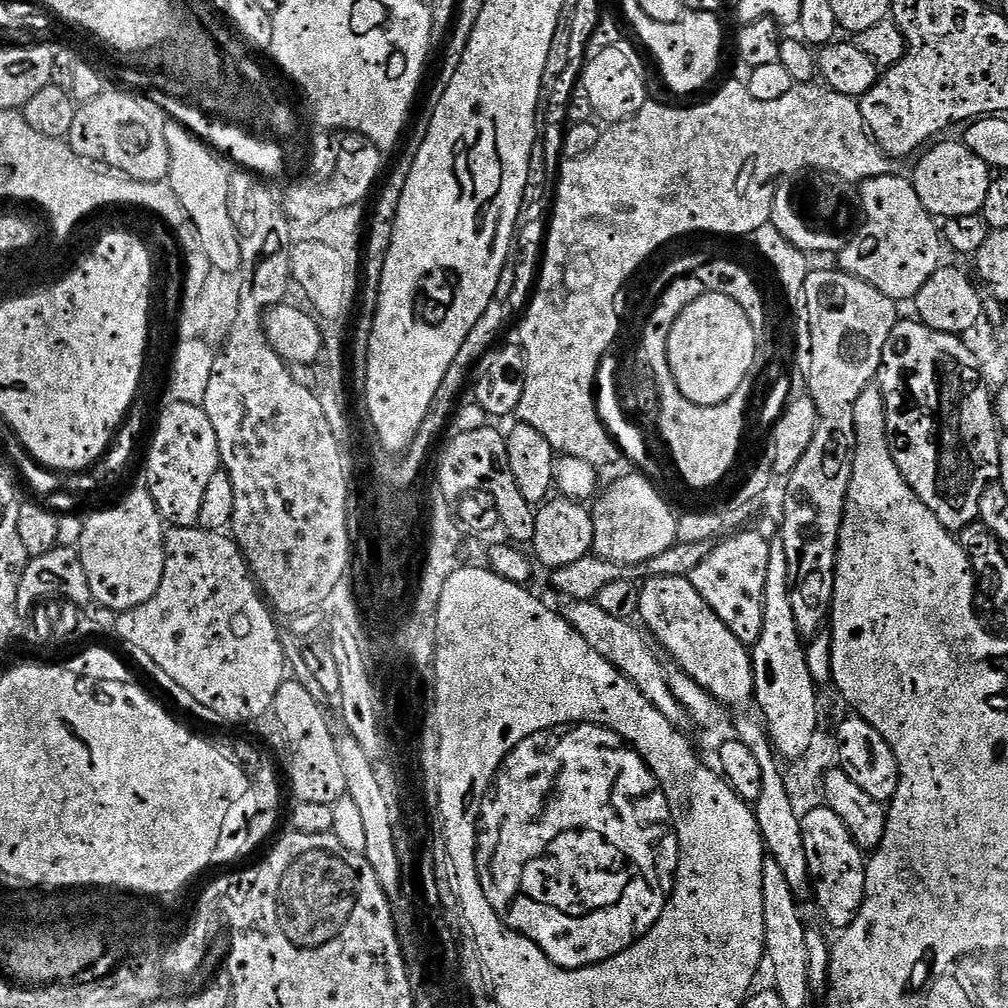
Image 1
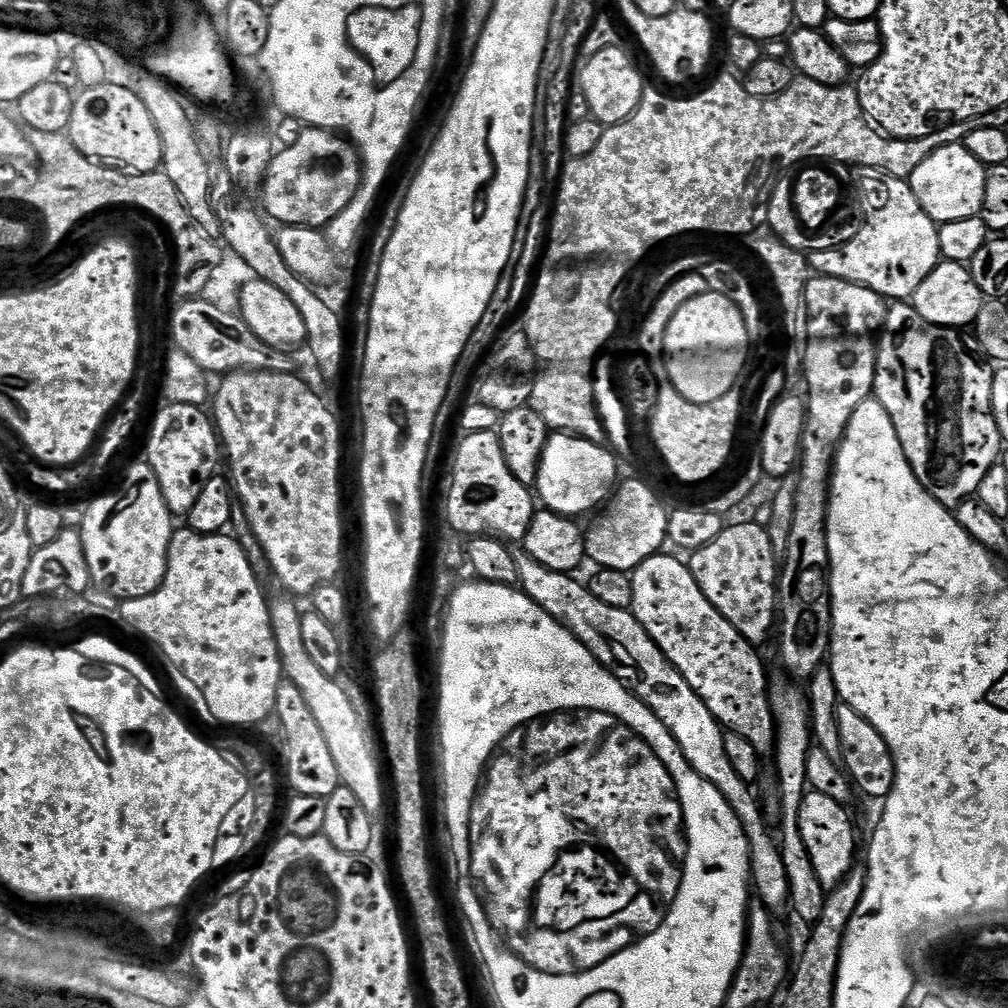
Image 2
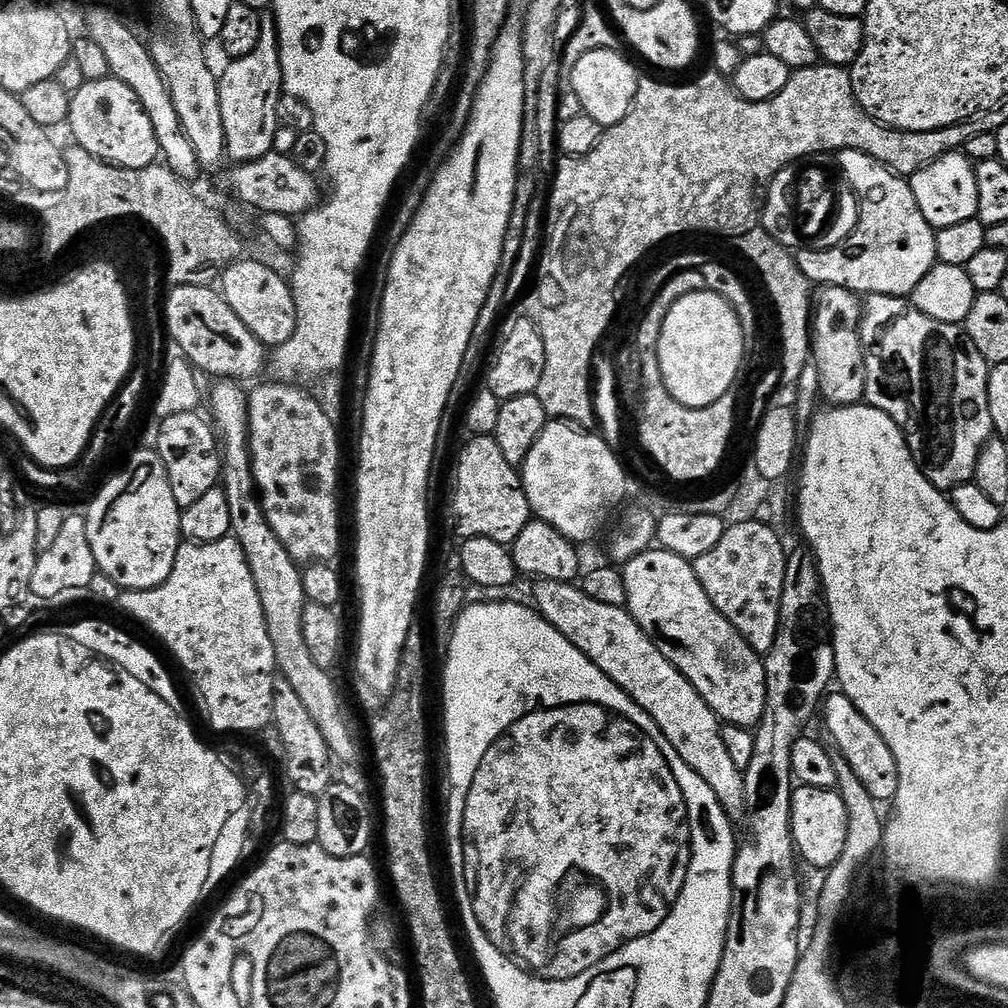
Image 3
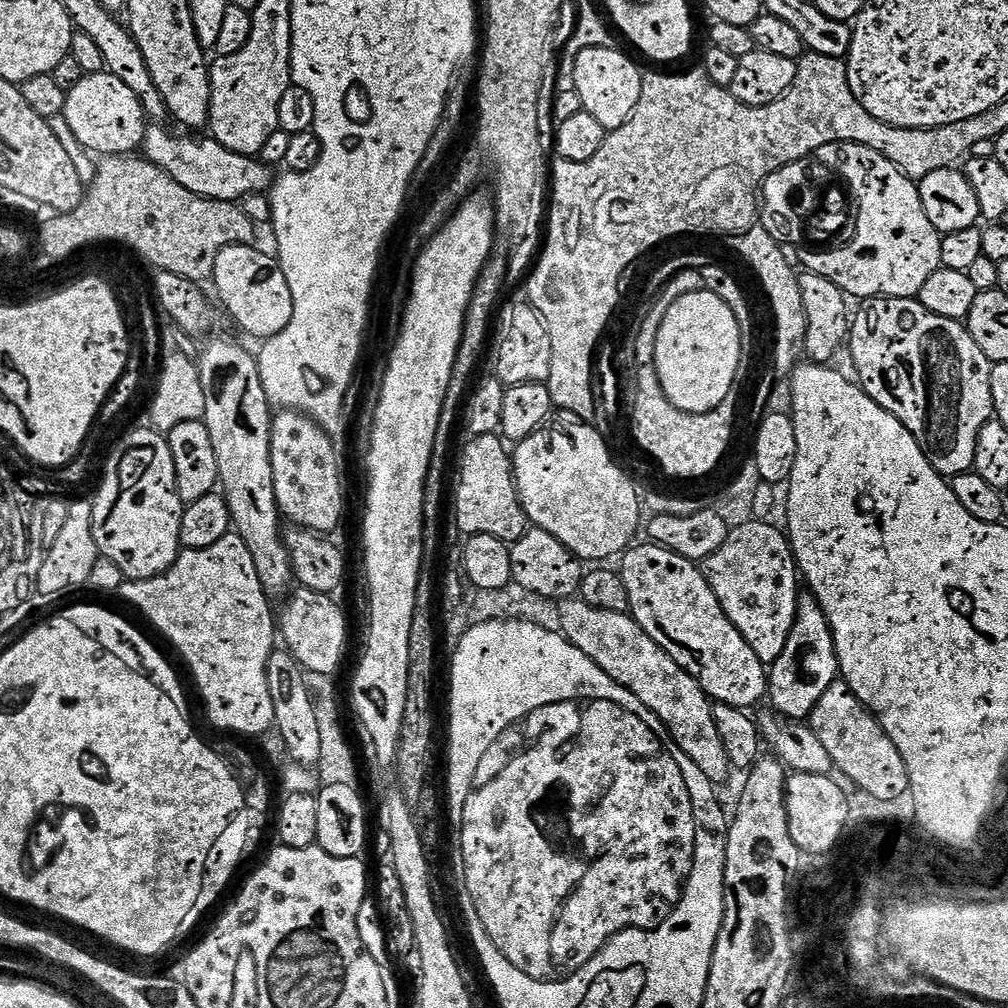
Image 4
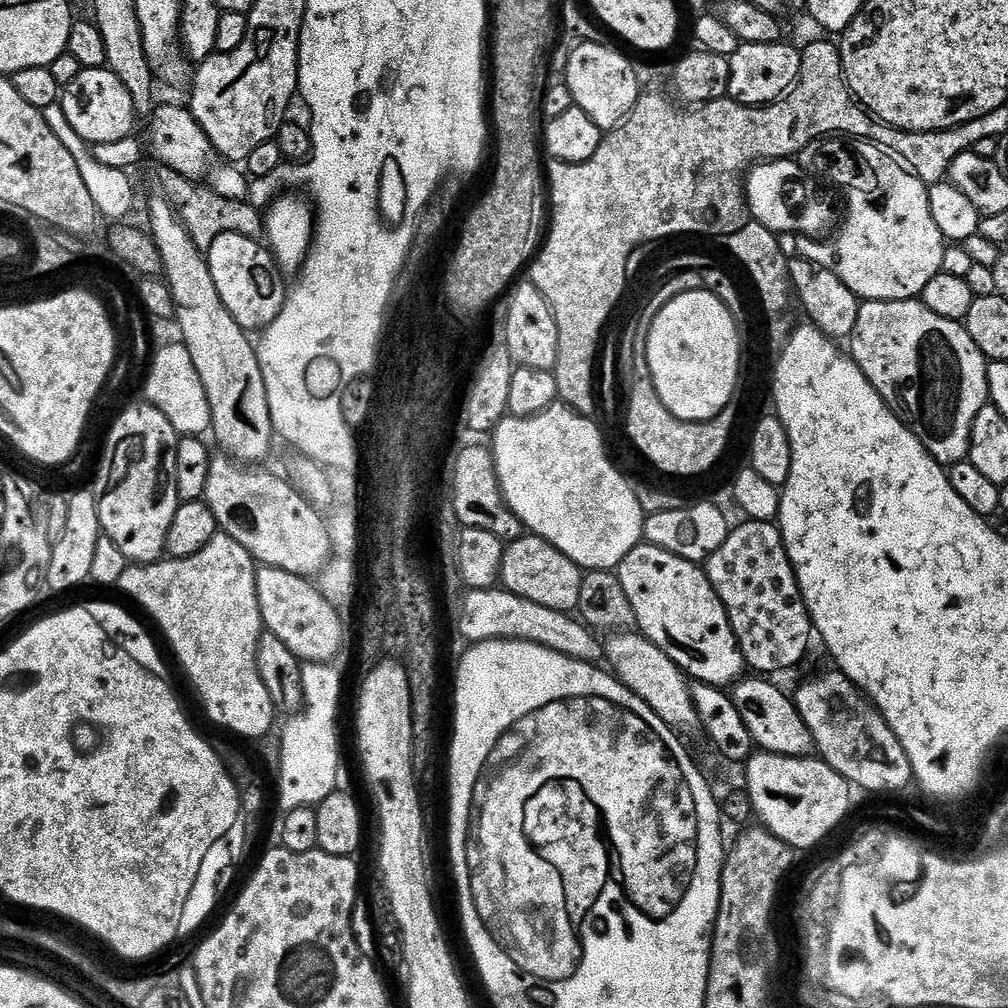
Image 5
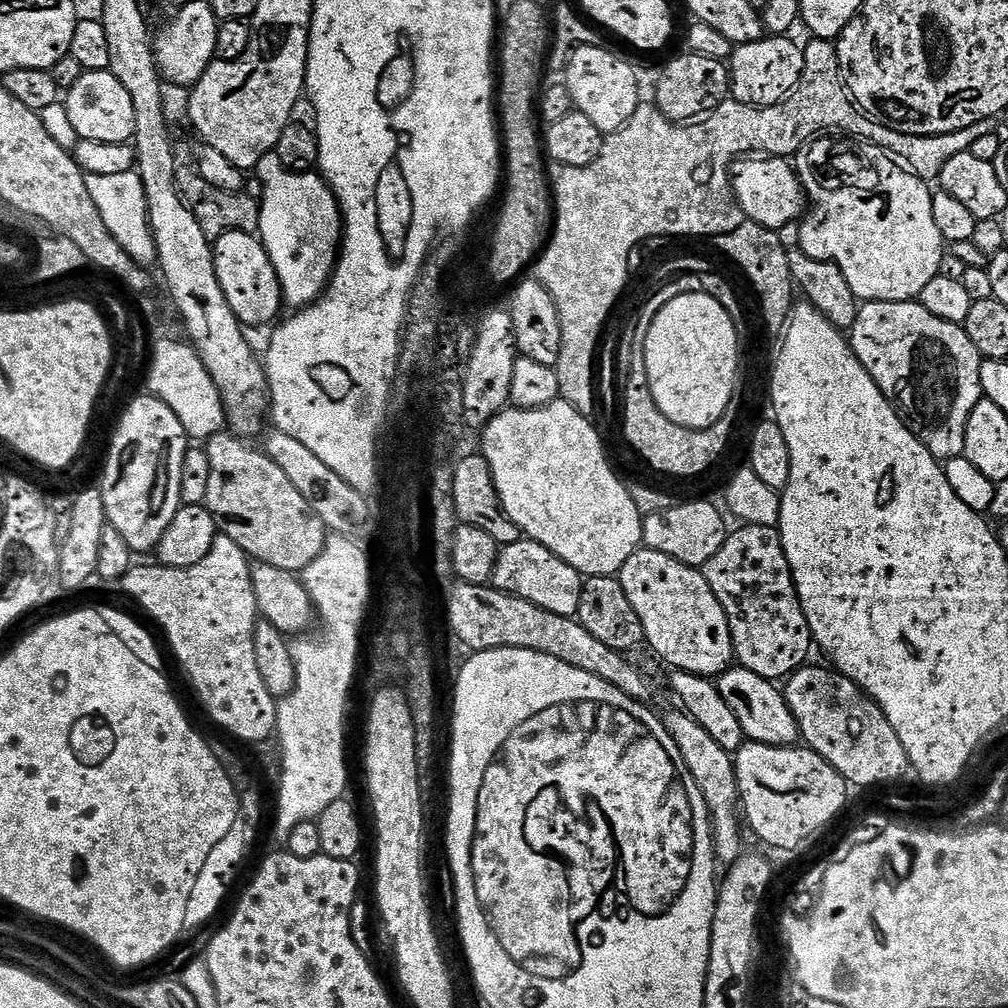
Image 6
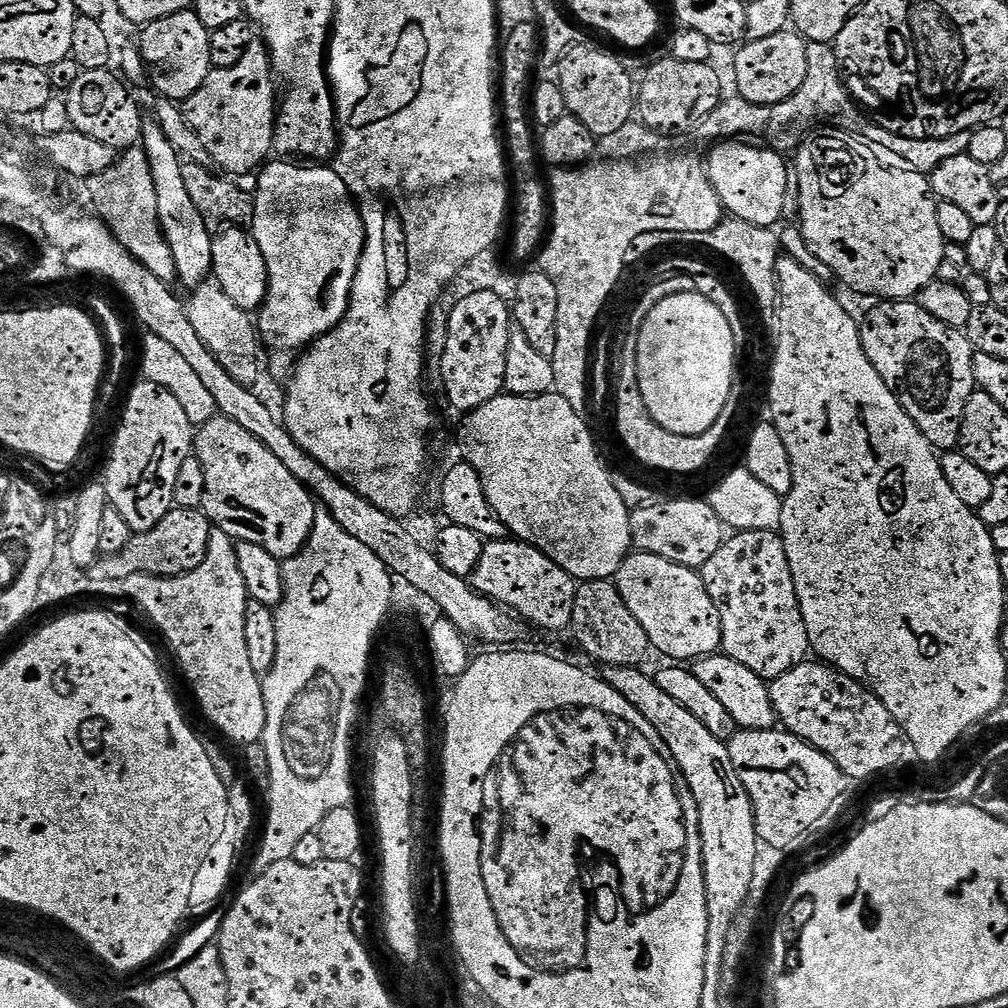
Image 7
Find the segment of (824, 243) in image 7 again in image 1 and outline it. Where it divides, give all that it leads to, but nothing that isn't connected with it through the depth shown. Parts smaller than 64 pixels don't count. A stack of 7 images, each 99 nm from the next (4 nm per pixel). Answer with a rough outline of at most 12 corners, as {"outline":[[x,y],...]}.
{"outline":[[911,179],[863,181],[839,271],[911,301],[941,229]]}

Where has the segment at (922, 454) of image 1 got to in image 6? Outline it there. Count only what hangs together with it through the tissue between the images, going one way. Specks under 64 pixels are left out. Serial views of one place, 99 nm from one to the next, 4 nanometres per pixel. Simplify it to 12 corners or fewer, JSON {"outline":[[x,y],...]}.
{"outline":[[873,300],[852,353],[947,462],[964,454],[982,357],[919,302]]}

